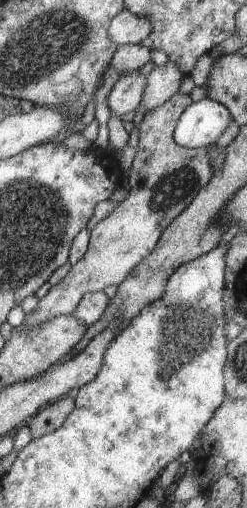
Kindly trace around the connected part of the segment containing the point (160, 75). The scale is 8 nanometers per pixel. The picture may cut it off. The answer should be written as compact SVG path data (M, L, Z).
M174 61L153 68L147 75L149 84L146 85L145 99L141 103L146 112L172 99L180 91L184 76L184 71Z

